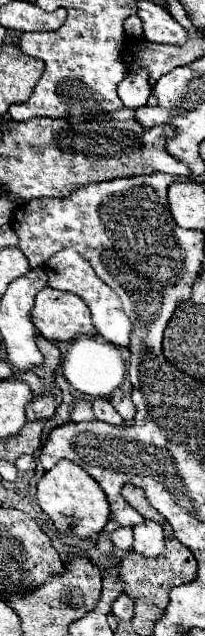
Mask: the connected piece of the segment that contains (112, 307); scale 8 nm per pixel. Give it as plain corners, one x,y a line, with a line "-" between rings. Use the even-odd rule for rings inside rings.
62,249
58,251
56,255
52,255
46,265
44,265
44,271
48,275
48,287
54,287
58,291
64,291
64,293
74,293
78,295
90,309
92,313
92,323
96,327
96,333
102,335
106,341
118,345
118,347
128,347
130,343
130,329
132,329
132,323
130,319
126,317
126,313
122,311
122,301
120,297
94,273
92,265
82,257
78,255
74,249

